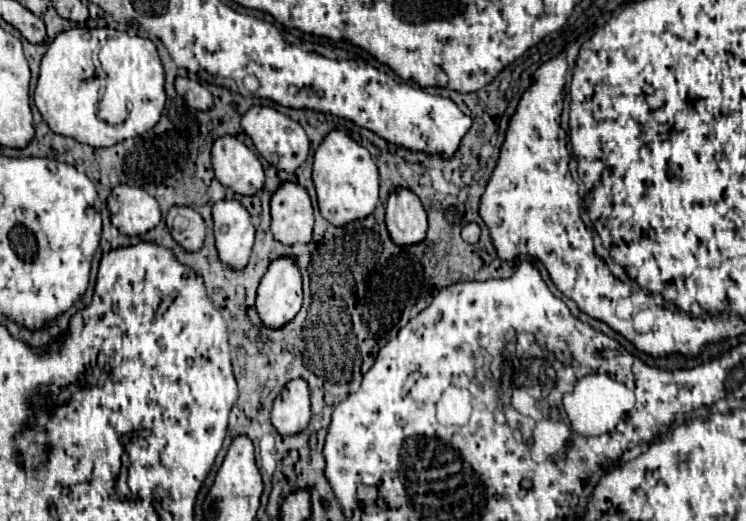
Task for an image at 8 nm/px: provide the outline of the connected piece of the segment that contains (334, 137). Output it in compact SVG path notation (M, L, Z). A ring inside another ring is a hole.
M332 130L314 152L312 172L320 214L334 226L346 226L370 216L378 202L378 168L370 152L340 130Z

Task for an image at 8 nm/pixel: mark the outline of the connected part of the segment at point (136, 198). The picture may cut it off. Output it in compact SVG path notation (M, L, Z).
M118 186L114 188L114 196L120 202L120 212L114 216L114 224L122 234L140 236L158 226L160 208L148 192L142 188Z

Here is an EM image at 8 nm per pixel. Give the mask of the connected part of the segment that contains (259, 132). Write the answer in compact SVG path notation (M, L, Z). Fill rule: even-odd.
M252 106L242 116L242 130L244 130L244 134L248 134L252 138L256 150L268 160L268 164L272 164L288 174L292 174L308 158L310 142L308 142L304 128L270 106Z

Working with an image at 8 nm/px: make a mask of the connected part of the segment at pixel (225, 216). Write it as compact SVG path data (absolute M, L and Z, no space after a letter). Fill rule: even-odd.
M220 200L212 206L212 218L220 262L232 270L246 268L254 244L254 226L248 210L236 200Z

